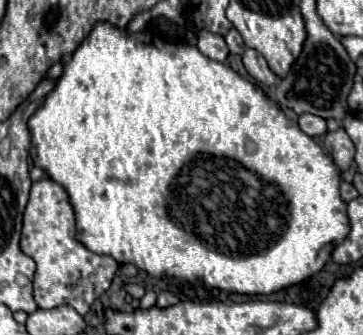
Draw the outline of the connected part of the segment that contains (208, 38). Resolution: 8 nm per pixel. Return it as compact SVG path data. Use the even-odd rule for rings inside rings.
M202 29L198 33L198 49L200 49L200 53L204 53L206 57L216 59L216 61L226 61L226 57L228 57L228 47L226 47L224 37L210 33L206 29Z

